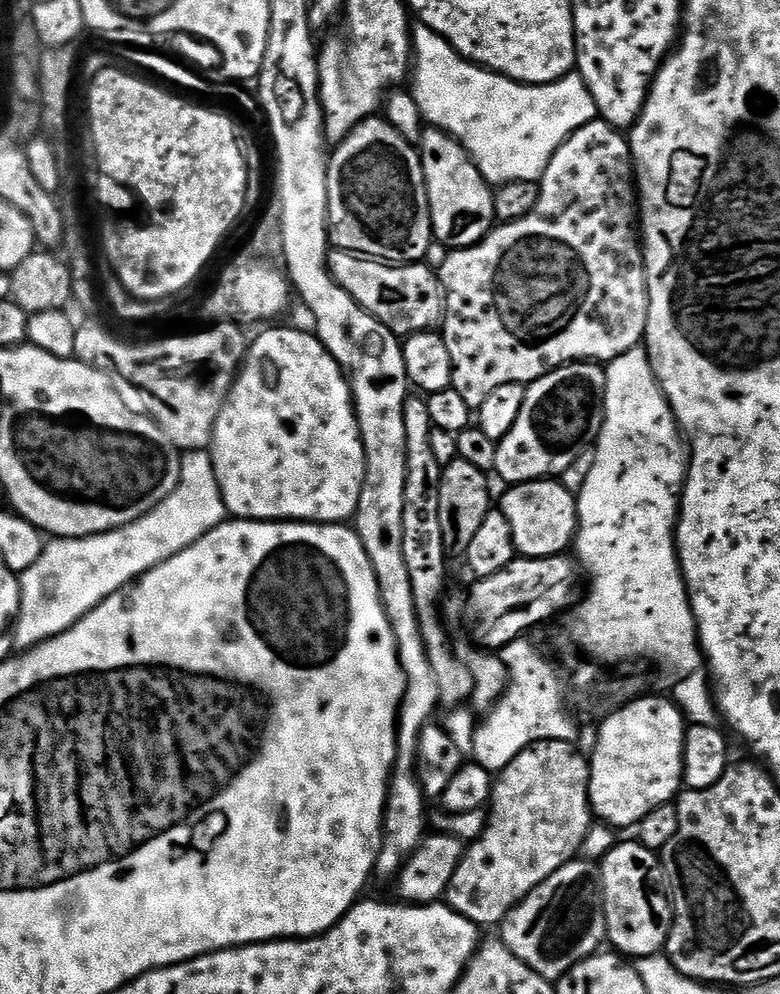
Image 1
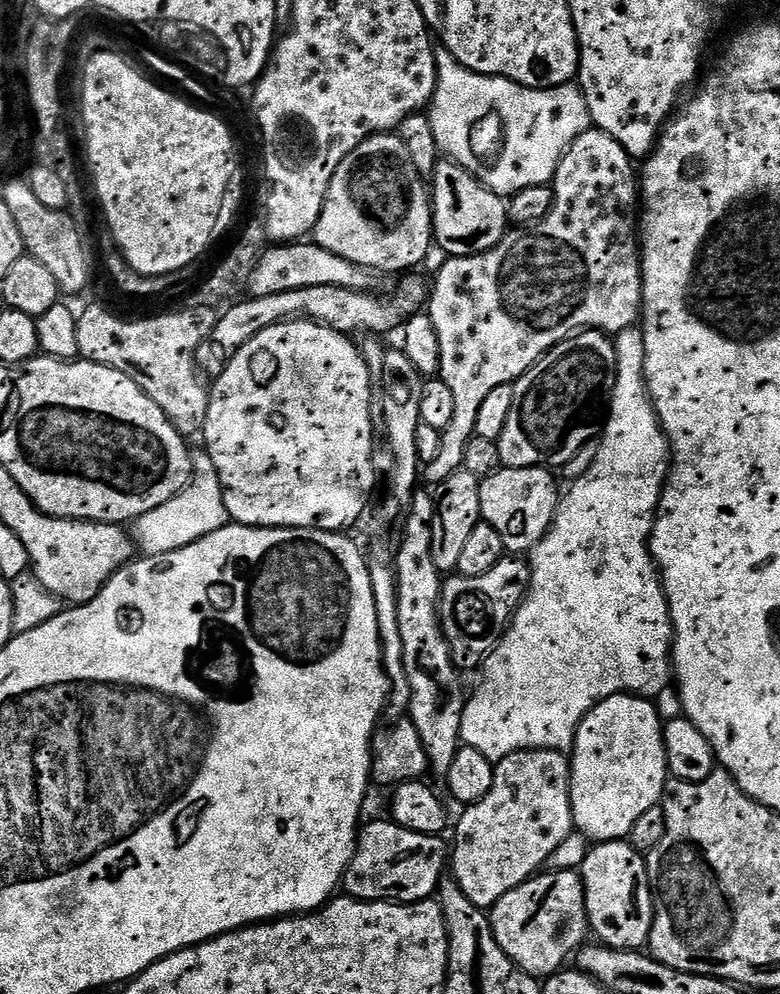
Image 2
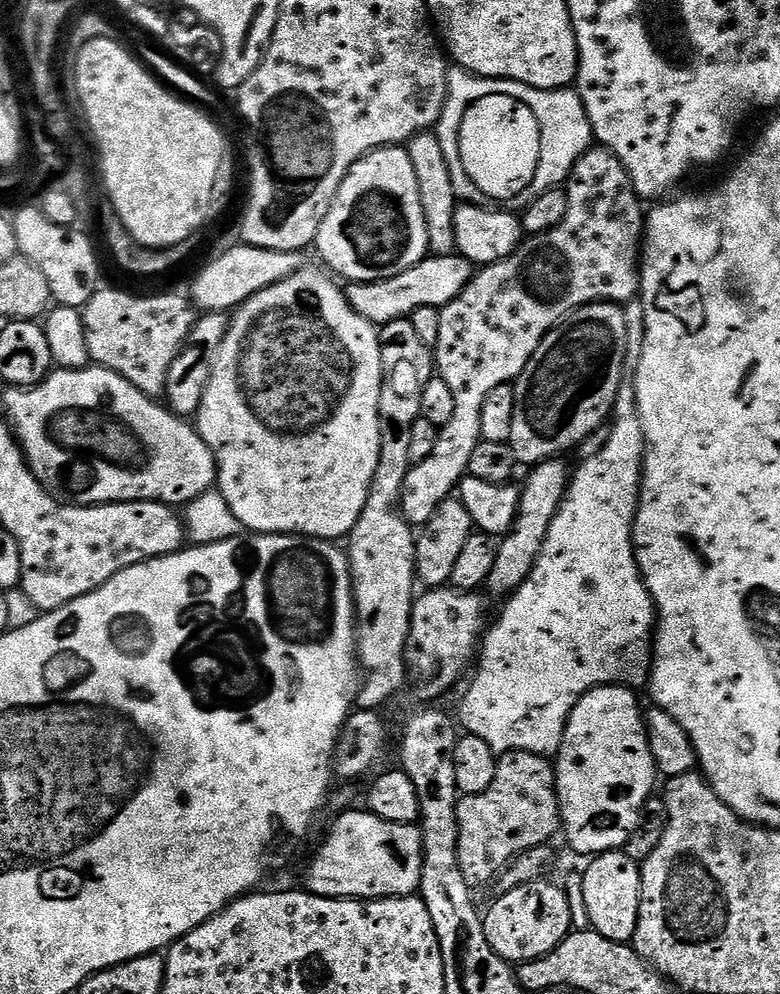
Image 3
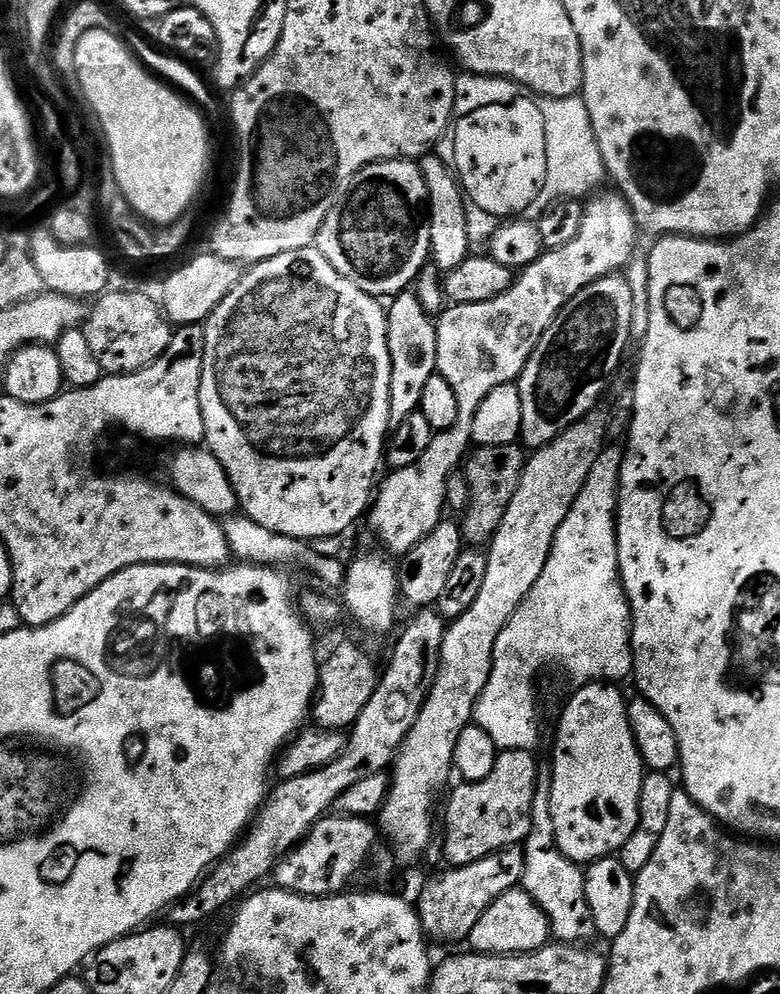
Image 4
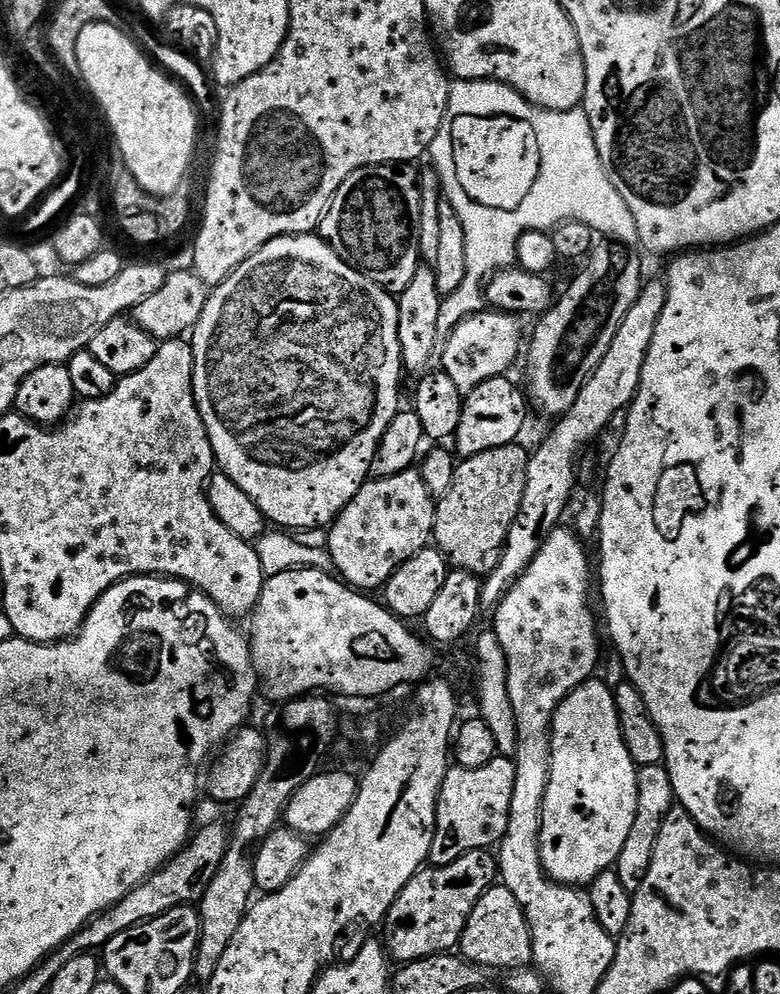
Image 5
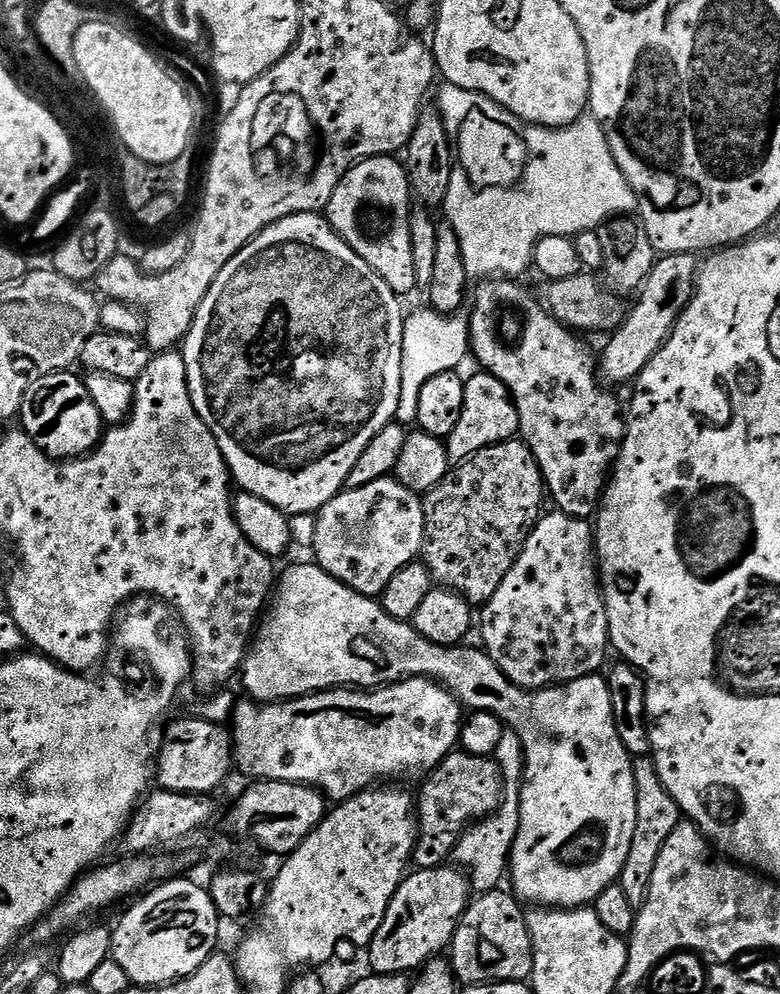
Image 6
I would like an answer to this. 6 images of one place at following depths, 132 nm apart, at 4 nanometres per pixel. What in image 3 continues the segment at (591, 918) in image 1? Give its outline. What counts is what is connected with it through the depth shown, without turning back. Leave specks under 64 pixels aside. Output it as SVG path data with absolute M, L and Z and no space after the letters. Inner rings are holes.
M541 878L532 884L518 886L504 895L497 895L488 912L483 913L486 942L513 966L537 960L554 950L573 931L572 904L568 896L551 879Z

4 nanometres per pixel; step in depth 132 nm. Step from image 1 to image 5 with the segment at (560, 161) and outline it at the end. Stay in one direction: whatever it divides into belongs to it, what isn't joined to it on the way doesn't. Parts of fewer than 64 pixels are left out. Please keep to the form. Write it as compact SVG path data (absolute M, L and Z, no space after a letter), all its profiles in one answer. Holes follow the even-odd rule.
M485 310L473 316L468 316L462 322L458 322L456 329L443 341L442 356L444 352L444 364L442 364L442 370L446 374L450 374L450 378L454 381L454 386L458 386L461 394L472 392L474 386L482 386L482 382L486 382L490 378L505 375L509 371L507 368L519 356L521 359L526 332L524 336L524 328L520 324L523 324L521 317L513 316L510 312L498 312L495 310ZM409 470L381 480L369 479L328 528L326 550L332 555L333 569L346 584L357 590L383 589L384 583L394 574L394 570L398 570L398 566L402 566L402 562L406 562L406 558L414 558L418 550L429 547L436 526L436 505L437 501L419 471Z

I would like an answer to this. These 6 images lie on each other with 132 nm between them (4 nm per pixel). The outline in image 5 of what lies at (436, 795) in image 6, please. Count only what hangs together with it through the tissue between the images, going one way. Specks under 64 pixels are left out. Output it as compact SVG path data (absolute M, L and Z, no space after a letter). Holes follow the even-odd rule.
M499 754L486 762L486 766L449 767L444 785L440 788L434 842L428 855L433 865L446 865L471 851L492 850L499 845L510 818L510 794L514 794L515 769L515 759Z

